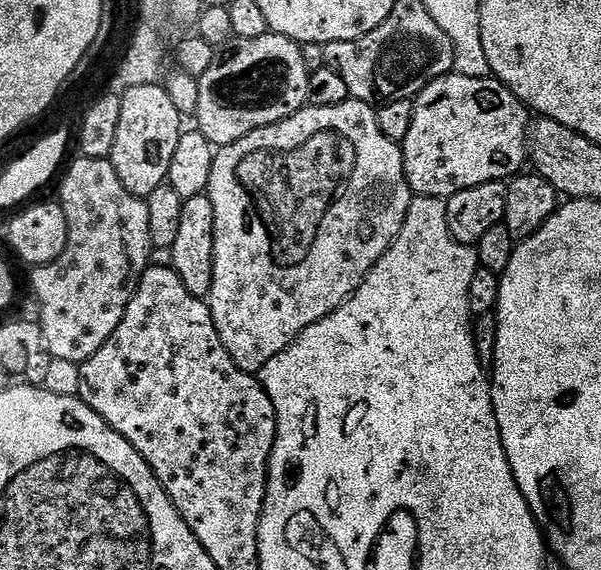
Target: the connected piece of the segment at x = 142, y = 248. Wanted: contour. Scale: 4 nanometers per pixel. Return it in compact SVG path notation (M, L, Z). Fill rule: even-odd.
M77 157L77 162L63 171L58 201L66 212L68 239L66 248L57 262L35 267L32 273L32 290L36 293L36 302L40 305L38 325L44 333L44 345L48 353L58 360L70 360L83 363L118 328L142 276L153 261L154 247L150 240L150 212L147 201L131 194L118 180L108 158Z

